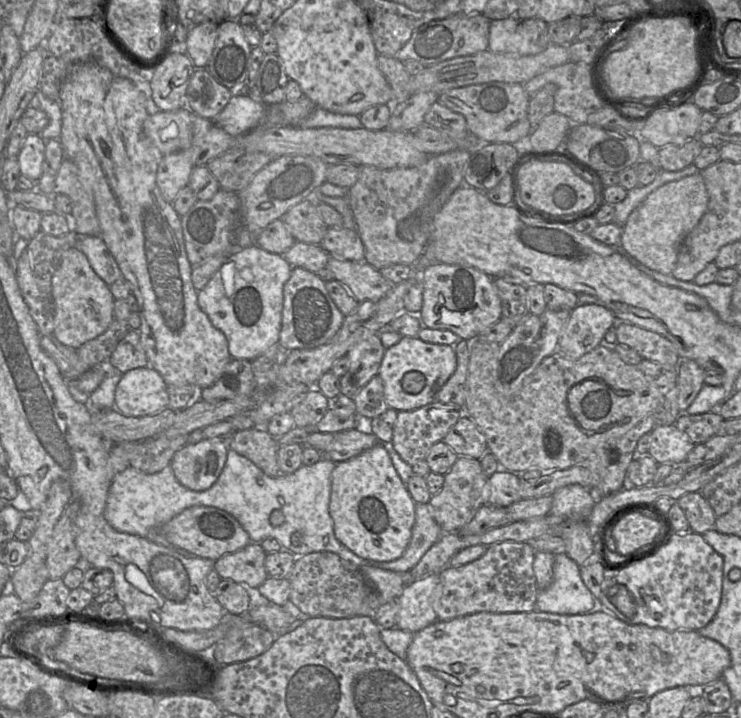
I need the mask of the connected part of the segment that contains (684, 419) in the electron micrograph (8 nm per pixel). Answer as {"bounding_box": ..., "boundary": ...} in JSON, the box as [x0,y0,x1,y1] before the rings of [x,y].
{"bounding_box":[675,412,724,445],"boundary":[[[714,412],[690,415],[681,413],[675,425],[685,432],[696,445],[703,443],[719,433],[724,418]]]}

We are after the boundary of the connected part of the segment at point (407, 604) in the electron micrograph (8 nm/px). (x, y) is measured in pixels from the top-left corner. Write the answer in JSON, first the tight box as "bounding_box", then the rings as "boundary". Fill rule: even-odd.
{"bounding_box":[396,573,439,633],"boundary":[[[438,573],[430,574],[405,587],[396,599],[397,628],[416,633],[438,620],[432,607],[432,594],[439,580]]]}

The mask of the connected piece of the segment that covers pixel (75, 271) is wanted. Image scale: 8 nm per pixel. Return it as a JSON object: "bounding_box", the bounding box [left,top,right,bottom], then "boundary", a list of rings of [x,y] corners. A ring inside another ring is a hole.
{"bounding_box":[52,247,115,349],"boundary":[[[77,247],[68,249],[52,277],[54,302],[53,335],[63,345],[77,349],[104,333],[114,317],[115,298],[106,282],[91,267],[87,256]]]}

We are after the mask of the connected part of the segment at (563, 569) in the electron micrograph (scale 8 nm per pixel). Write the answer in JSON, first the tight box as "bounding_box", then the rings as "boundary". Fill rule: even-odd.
{"bounding_box":[535,553,609,615],"boundary":[[[566,553],[555,555],[552,583],[545,589],[538,589],[535,610],[569,615],[596,611],[609,612],[584,584],[580,575],[580,567]]]}

